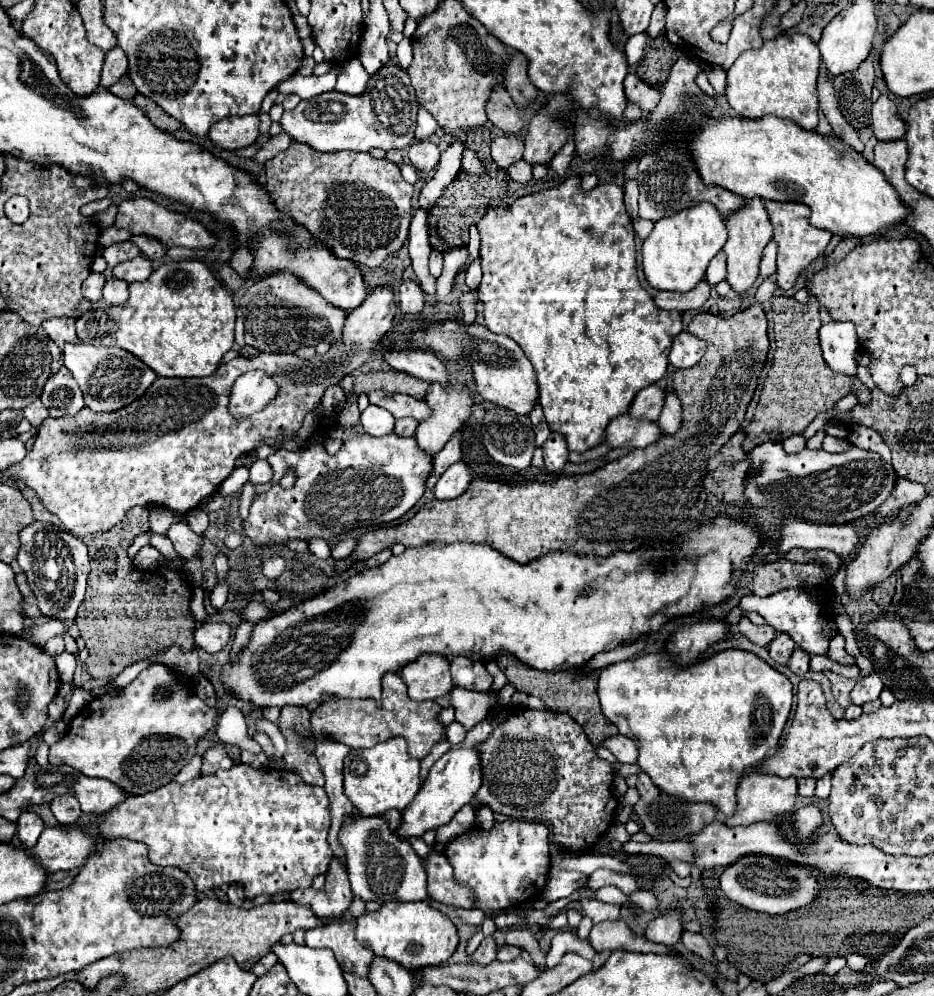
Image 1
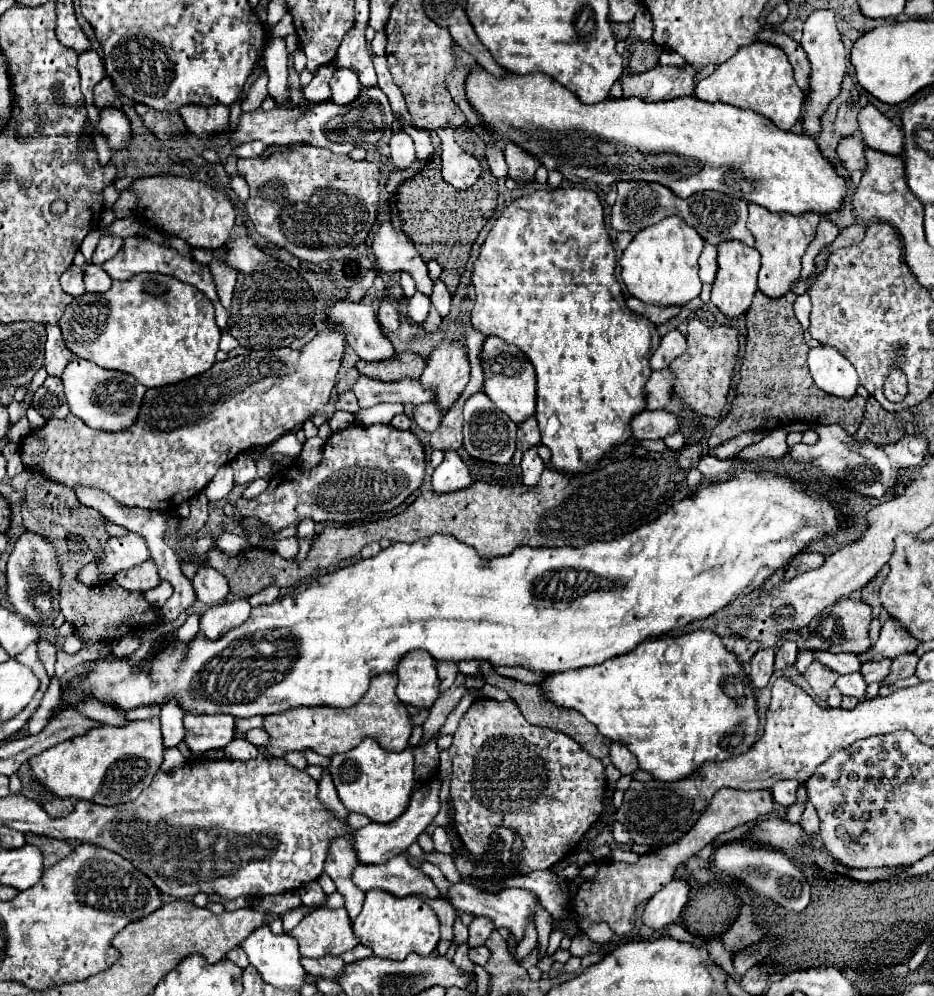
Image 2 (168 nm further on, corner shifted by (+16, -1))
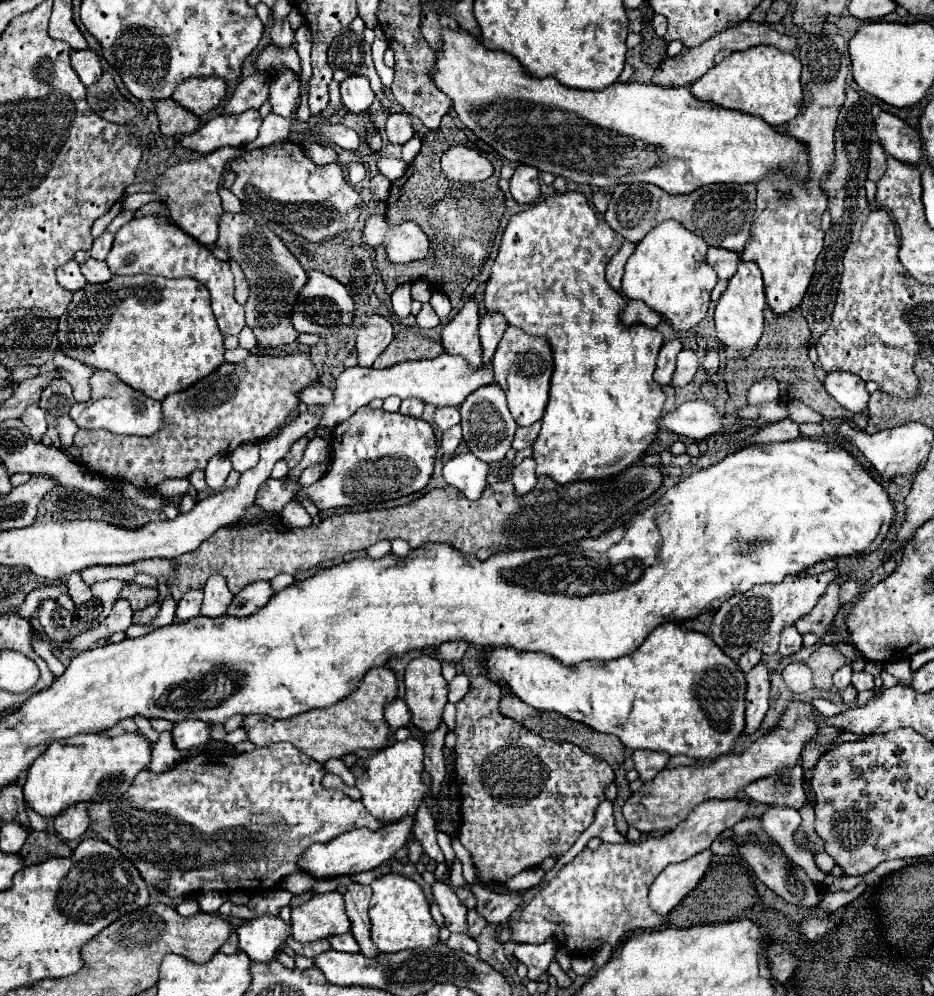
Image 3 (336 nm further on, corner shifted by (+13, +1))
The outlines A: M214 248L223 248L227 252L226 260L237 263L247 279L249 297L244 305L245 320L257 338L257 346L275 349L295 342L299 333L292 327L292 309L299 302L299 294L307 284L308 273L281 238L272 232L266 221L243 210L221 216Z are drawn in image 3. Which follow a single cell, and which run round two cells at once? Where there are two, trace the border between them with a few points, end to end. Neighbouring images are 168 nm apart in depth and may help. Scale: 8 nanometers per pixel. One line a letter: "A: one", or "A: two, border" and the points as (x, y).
A: one

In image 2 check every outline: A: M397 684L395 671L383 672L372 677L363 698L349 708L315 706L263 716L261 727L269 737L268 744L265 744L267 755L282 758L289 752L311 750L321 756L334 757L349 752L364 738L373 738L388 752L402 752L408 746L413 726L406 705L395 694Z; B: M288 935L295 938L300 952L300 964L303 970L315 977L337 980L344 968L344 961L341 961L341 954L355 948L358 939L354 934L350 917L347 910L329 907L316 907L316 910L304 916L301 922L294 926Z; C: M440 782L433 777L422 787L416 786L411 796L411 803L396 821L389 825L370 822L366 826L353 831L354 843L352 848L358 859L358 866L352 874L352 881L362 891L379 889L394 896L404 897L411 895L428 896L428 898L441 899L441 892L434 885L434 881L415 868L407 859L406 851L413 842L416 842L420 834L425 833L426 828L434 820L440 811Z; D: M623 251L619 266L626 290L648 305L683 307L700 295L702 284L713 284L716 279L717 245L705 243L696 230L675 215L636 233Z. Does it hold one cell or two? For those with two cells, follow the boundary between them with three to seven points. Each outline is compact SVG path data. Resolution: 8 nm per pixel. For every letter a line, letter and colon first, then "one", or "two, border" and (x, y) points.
A: one
B: two, border (301, 955), (320, 957), (330, 954), (340, 957)
C: two, border (405, 854), (403, 852), (400, 853), (382, 863), (358, 863)
D: two, border (705, 243), (698, 257), (698, 276), (703, 283)

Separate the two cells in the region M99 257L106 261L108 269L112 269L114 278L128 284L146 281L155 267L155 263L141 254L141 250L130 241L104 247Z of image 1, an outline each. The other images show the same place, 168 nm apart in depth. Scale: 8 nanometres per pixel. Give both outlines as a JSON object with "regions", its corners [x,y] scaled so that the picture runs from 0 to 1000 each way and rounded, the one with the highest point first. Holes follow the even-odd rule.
{"regions":[[[[134,242],[111,248],[107,252],[106,258],[109,258],[113,262],[116,270],[121,270],[124,266],[134,262],[140,262],[140,260],[145,260],[145,258],[149,258],[150,256],[151,251],[142,243]]],[[[151,255],[140,262],[134,262],[121,268],[120,275],[124,280],[135,282],[135,284],[150,284],[156,282],[163,275],[166,264]]]]}

